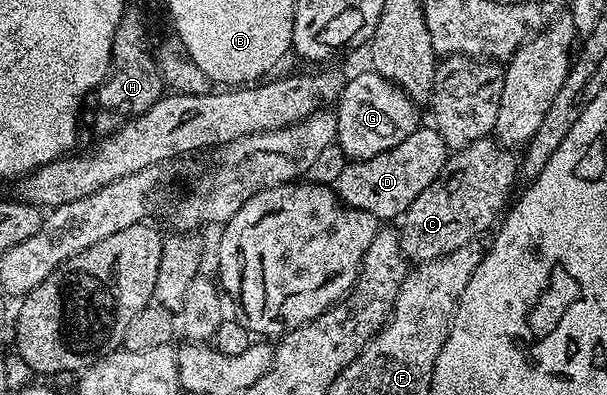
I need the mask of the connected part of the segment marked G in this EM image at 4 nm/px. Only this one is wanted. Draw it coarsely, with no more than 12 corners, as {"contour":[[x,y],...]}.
{"contour":[[375,70],[334,106],[348,160],[373,158],[421,125],[417,103]]}

